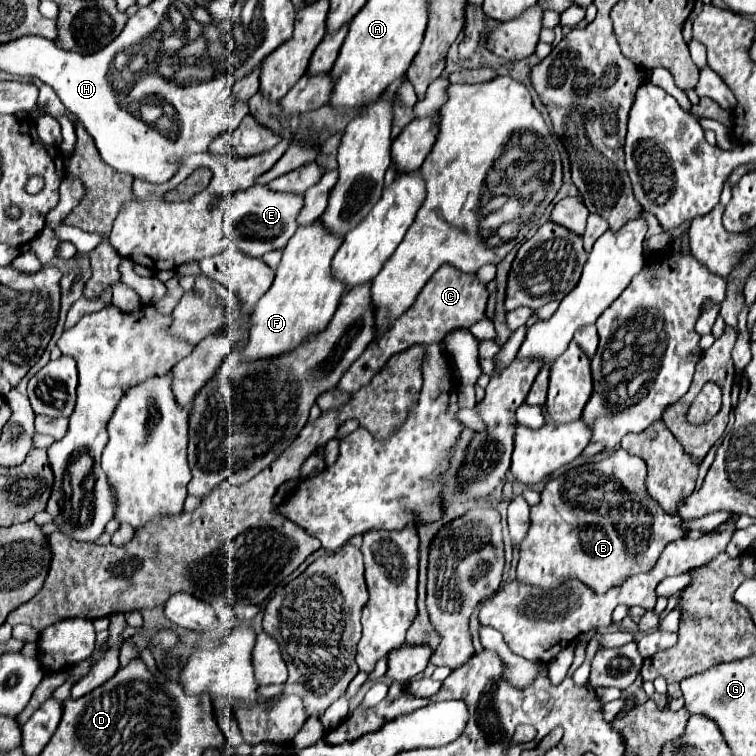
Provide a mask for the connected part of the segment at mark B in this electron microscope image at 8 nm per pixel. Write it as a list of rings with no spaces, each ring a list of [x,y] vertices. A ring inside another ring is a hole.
[[[619,448],[599,462],[587,462],[551,478],[541,492],[541,502],[531,508],[531,526],[521,542],[521,558],[517,564],[519,582],[547,590],[559,586],[559,582],[567,582],[567,578],[579,578],[591,590],[603,594],[611,586],[619,586],[627,576],[649,572],[657,564],[663,548],[669,542],[685,538],[689,530],[681,528],[683,522],[677,514],[665,512],[647,494],[645,476],[645,462]]]

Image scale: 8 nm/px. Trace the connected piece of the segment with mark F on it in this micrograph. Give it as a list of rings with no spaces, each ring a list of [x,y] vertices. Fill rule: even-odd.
[[[321,220],[299,226],[291,242],[283,250],[283,260],[275,272],[275,280],[267,294],[257,302],[251,316],[251,332],[247,346],[241,348],[241,360],[259,360],[283,354],[299,346],[309,334],[321,332],[337,310],[345,286],[331,272],[335,250],[343,244],[343,234],[327,232]]]

